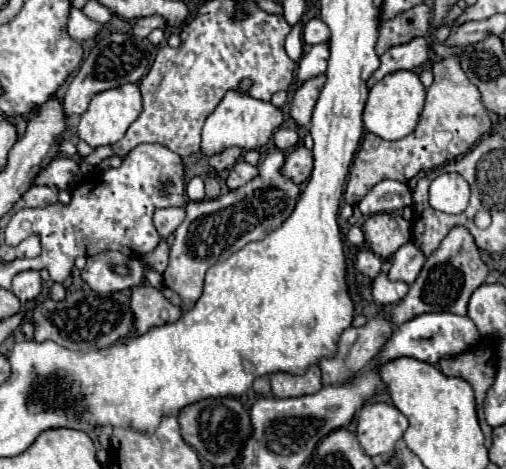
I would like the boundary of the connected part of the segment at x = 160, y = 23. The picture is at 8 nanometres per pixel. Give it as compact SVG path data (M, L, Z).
M149 16L149 18L141 18L137 20L137 24L133 26L133 34L139 38L147 38L155 28L159 30L167 30L167 20L161 16Z

